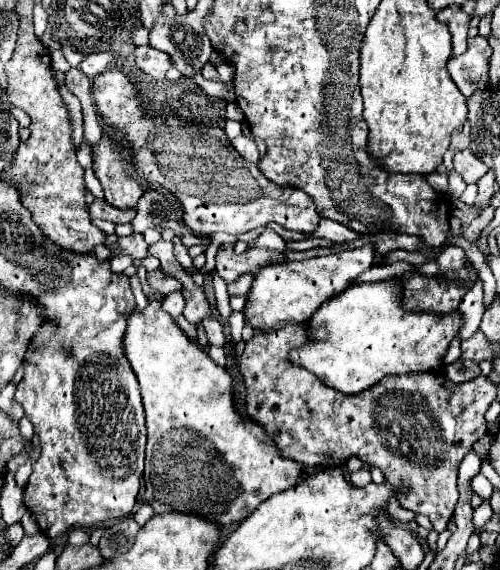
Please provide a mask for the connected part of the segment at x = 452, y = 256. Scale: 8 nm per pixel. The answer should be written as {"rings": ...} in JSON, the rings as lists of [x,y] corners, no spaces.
{"rings":[[[449,246],[449,248],[445,248],[445,250],[437,256],[435,262],[441,266],[443,272],[445,272],[445,270],[463,270],[465,252],[463,252],[463,248],[459,248],[459,246]]]}

